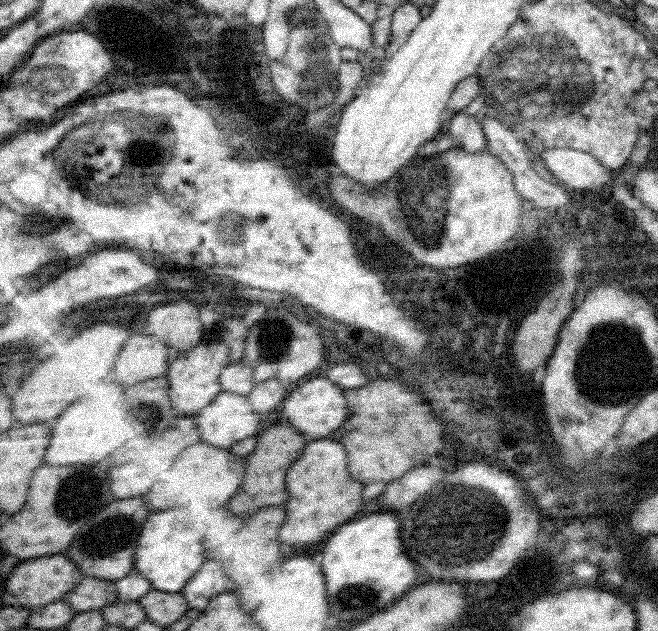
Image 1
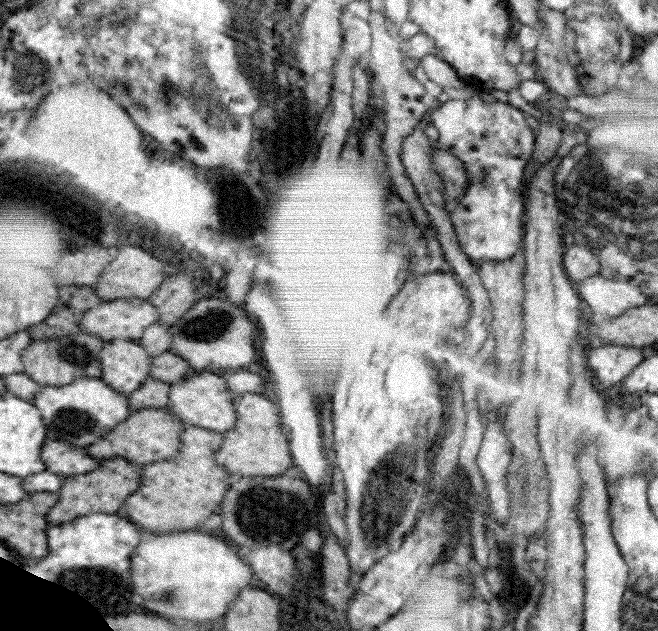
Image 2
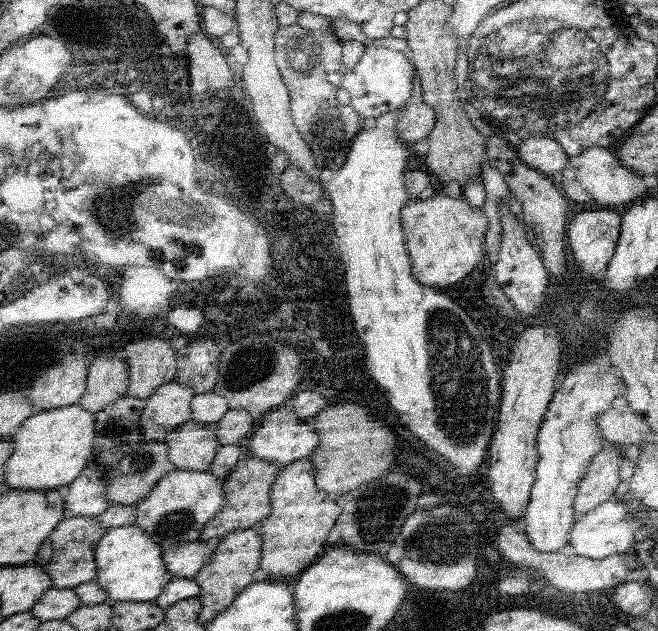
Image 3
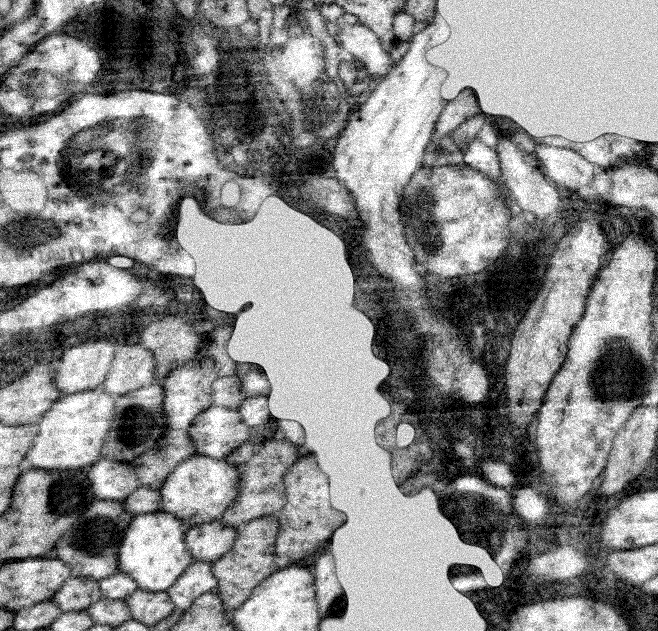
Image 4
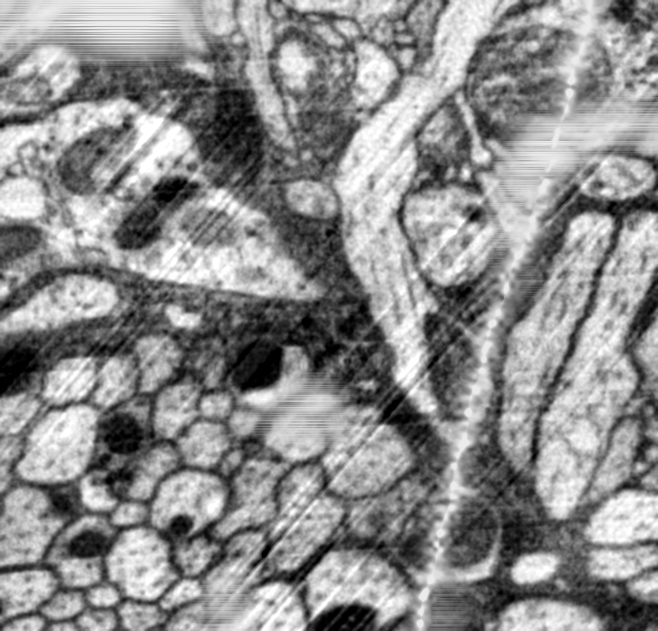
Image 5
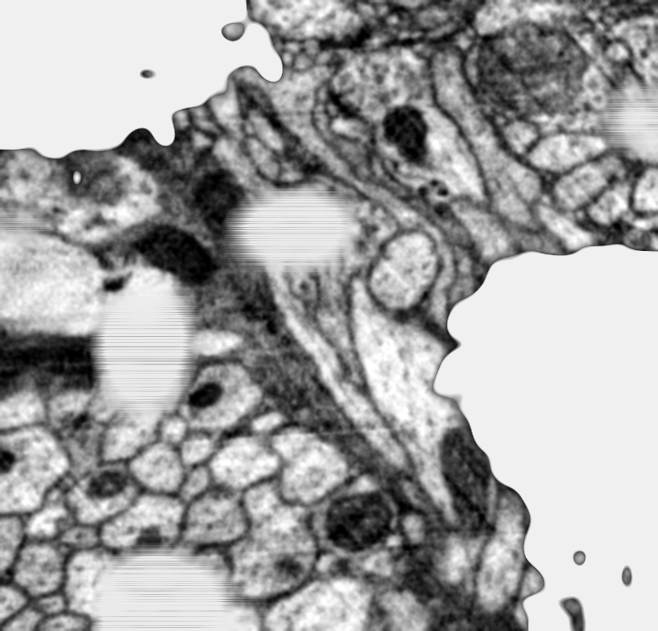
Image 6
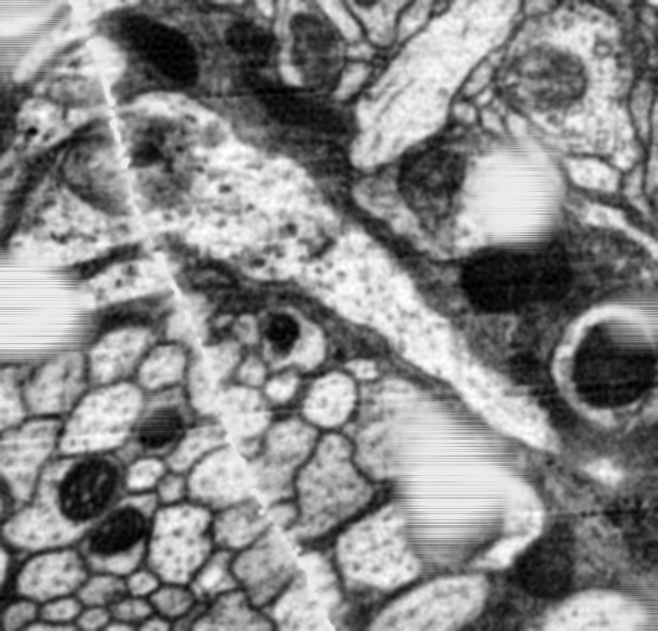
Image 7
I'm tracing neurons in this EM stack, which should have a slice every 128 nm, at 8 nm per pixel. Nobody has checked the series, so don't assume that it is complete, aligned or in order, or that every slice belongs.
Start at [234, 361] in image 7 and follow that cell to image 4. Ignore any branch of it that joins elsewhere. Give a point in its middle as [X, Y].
[188, 389]

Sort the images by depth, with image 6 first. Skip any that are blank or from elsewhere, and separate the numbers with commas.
6, 2, 3, 5, 4, 1, 7

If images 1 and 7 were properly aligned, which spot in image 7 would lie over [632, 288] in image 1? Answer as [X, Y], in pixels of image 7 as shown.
[633, 288]

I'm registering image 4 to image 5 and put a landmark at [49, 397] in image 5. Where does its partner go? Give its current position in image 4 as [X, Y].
[51, 391]

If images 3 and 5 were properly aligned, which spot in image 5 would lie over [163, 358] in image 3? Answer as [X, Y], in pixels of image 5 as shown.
[161, 364]

